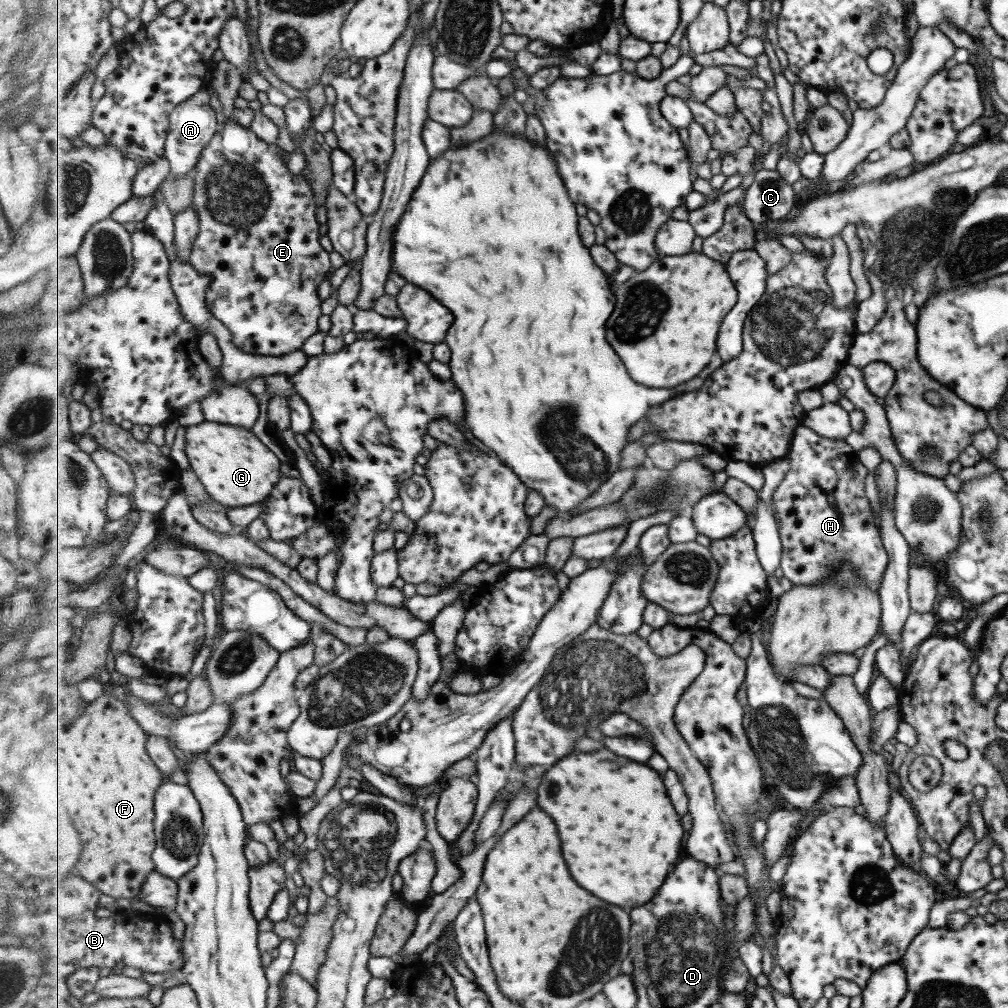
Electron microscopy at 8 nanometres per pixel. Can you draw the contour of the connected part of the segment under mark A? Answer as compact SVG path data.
M210 87L203 90L189 101L182 102L177 105L170 116L170 132L166 140L166 154L171 165L171 174L175 178L184 176L191 172L198 165L202 152L207 148L211 139L223 130L224 123L218 121L216 110L211 108L211 97L214 93L214 88Z

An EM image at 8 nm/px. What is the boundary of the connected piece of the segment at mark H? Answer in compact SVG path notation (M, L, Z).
M804 425L798 428L794 440L791 442L790 449L790 454L787 458L791 459L791 468L787 472L787 478L783 480L781 486L775 492L774 502L772 502L772 509L776 512L775 518L777 518L780 538L783 544L782 563L780 564L780 568L783 570L782 573L793 586L814 585L815 583L826 581L843 563L849 563L858 572L858 579L863 581L870 589L877 591L887 564L887 555L882 547L878 530L874 526L873 513L863 491L863 480L865 480L867 470L858 462L856 453L853 452L842 437L817 435L810 427L805 427Z

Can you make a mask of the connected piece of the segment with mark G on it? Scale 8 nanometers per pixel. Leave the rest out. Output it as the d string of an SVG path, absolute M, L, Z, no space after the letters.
M203 422L187 430L187 454L207 492L226 507L265 502L281 480L281 460L251 432L237 426Z

